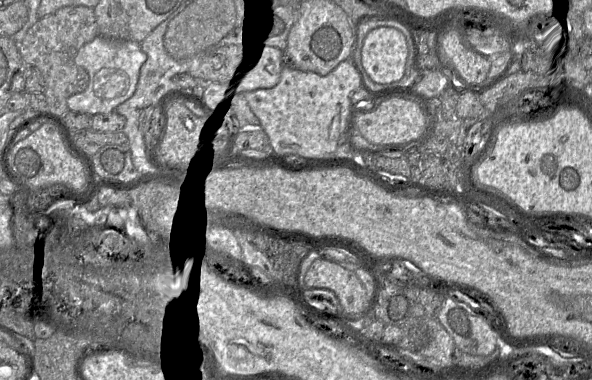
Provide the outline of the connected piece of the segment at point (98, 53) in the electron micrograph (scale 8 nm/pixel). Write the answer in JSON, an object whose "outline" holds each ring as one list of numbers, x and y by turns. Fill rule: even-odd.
{"outline":[[96,36,83,45,75,56,75,63,84,68,89,76,85,91,67,99,69,111,89,115,107,114,129,99,136,90,140,69,147,59,139,42,132,40,110,40]]}

